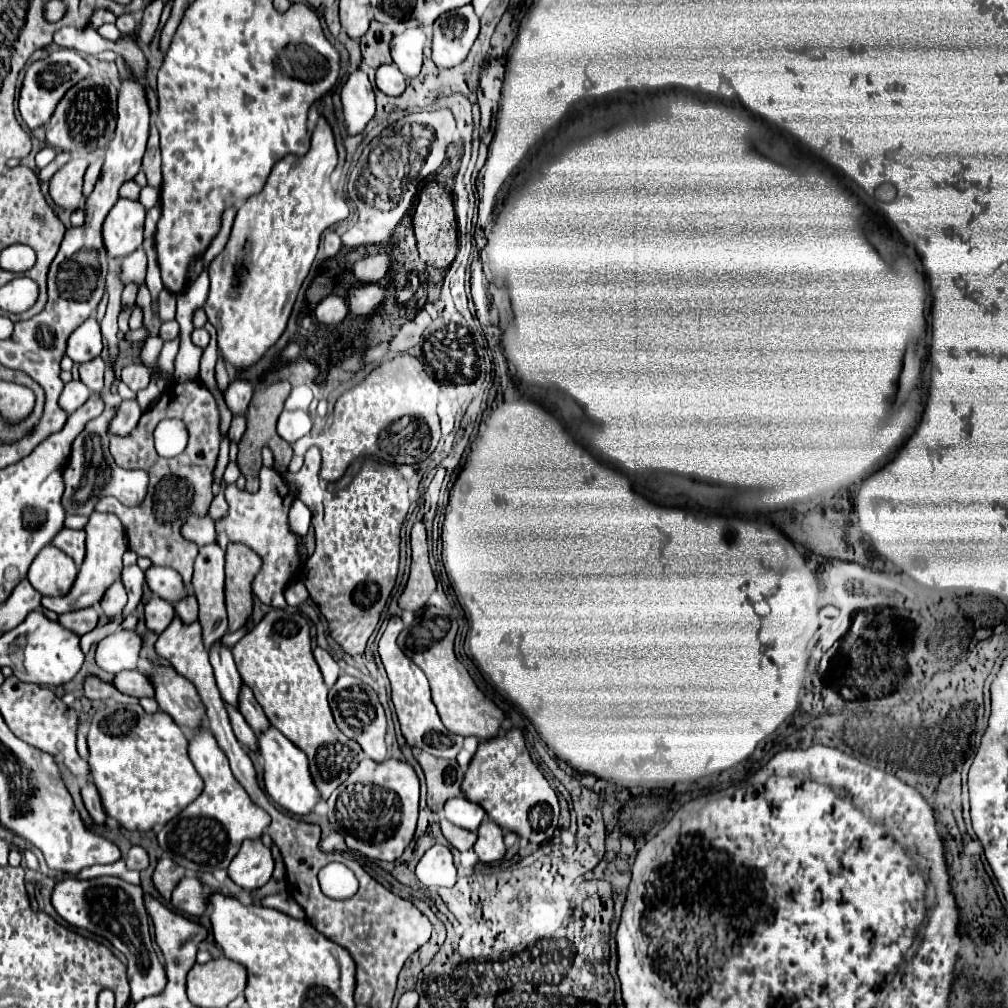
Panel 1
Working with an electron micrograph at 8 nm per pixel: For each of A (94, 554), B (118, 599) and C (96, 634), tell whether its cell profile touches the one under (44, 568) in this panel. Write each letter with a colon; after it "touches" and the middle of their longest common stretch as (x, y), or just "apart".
A: touches (68, 589)
B: apart
C: apart

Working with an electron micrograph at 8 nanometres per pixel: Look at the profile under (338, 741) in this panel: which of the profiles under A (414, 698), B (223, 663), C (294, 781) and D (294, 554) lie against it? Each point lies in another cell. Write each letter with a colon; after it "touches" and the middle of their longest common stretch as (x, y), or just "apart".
A: apart
B: touches (236, 665)
C: touches (304, 754)
D: touches (280, 608)

